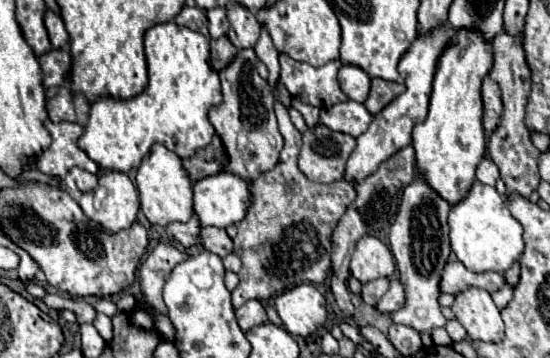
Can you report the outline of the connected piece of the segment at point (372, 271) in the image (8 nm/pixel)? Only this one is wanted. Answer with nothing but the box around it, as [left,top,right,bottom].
[350,235,394,283]

